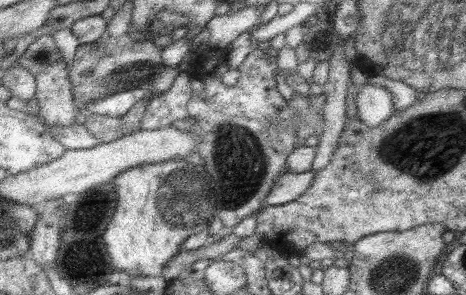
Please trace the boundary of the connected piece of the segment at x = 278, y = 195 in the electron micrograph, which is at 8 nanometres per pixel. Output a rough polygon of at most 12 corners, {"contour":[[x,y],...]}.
{"contour":[[313,169],[285,171],[275,180],[265,205],[284,205],[307,191]]}

